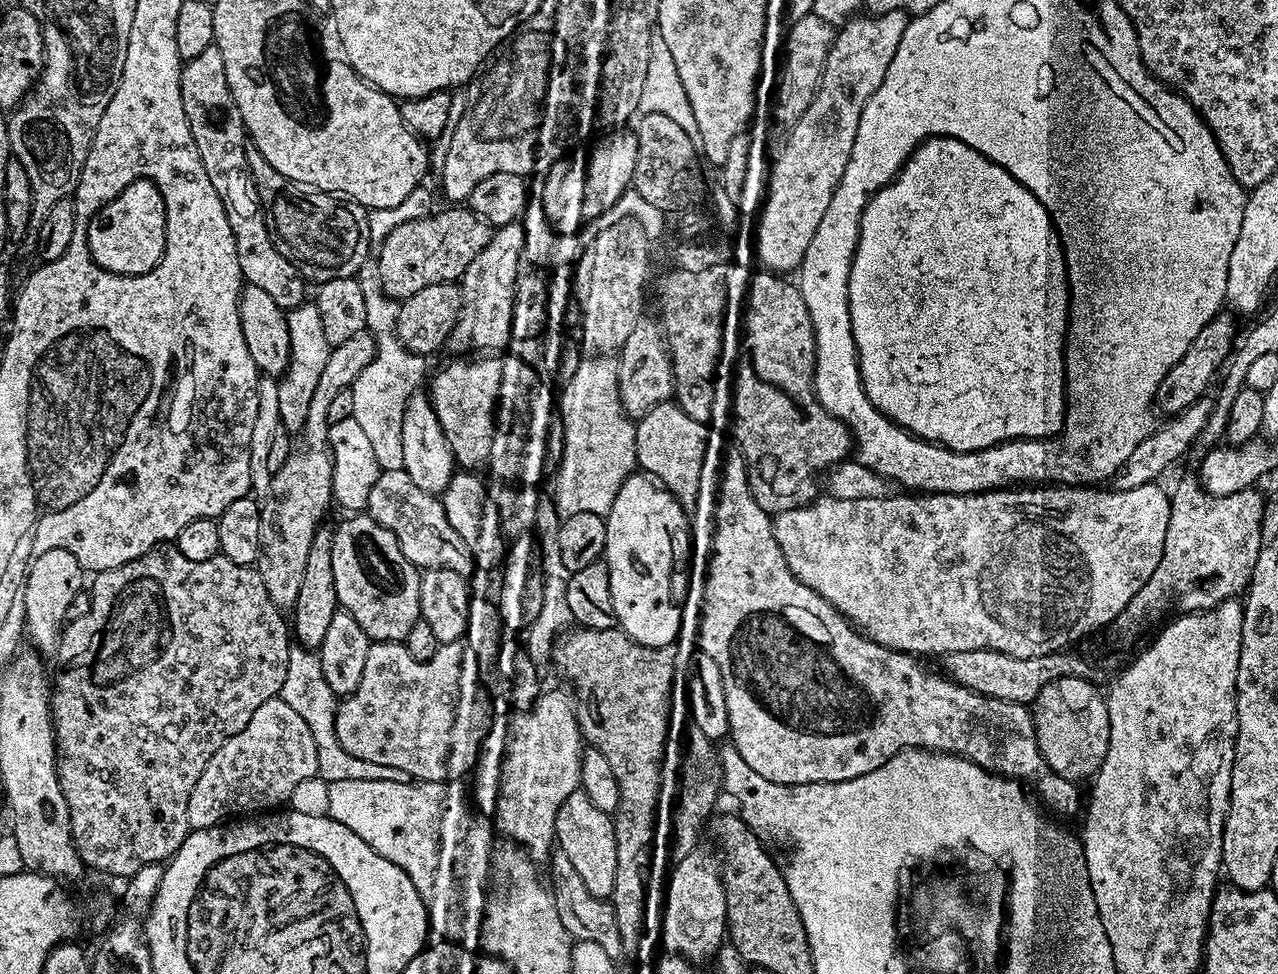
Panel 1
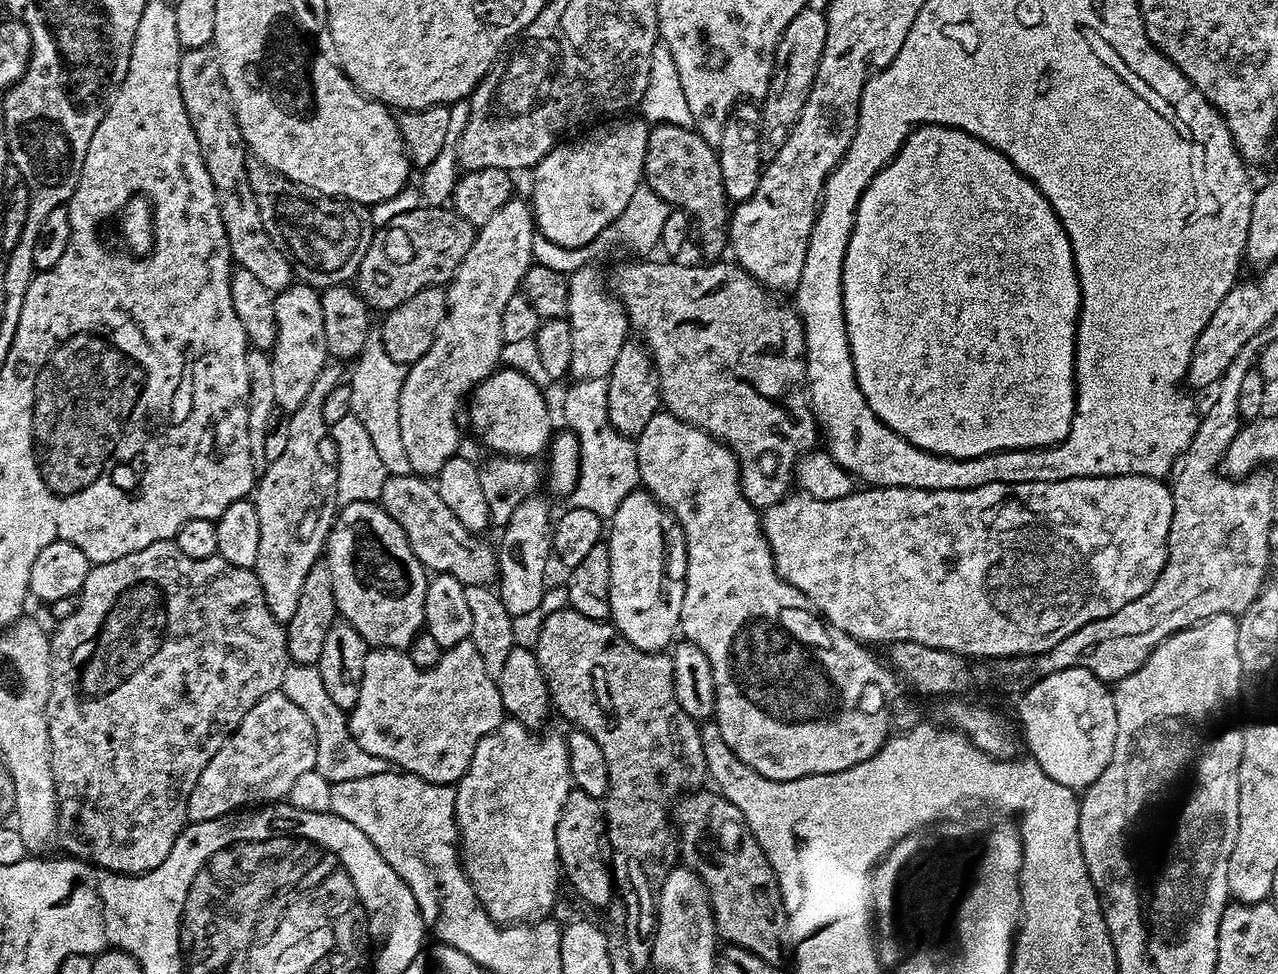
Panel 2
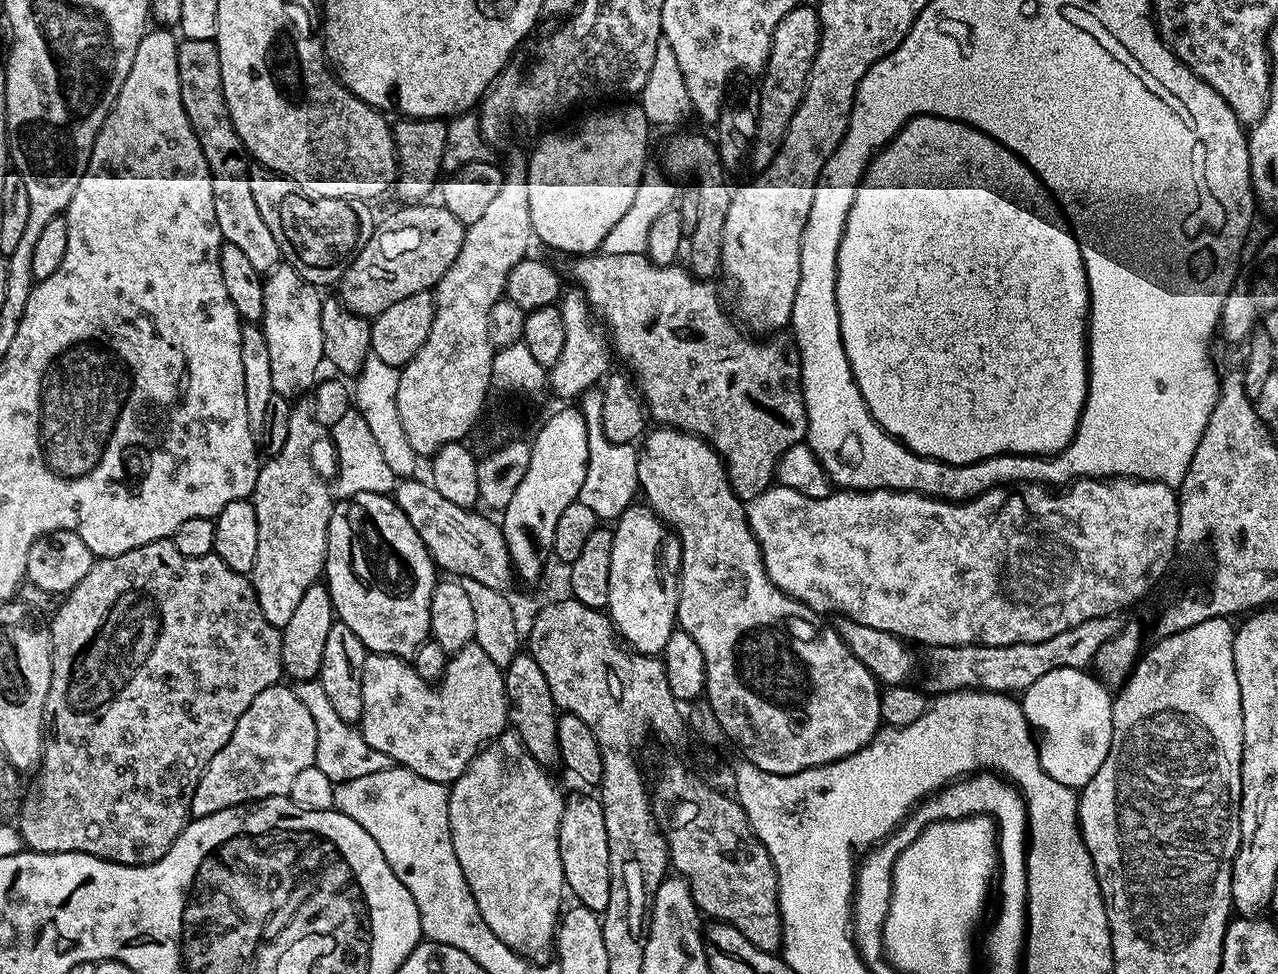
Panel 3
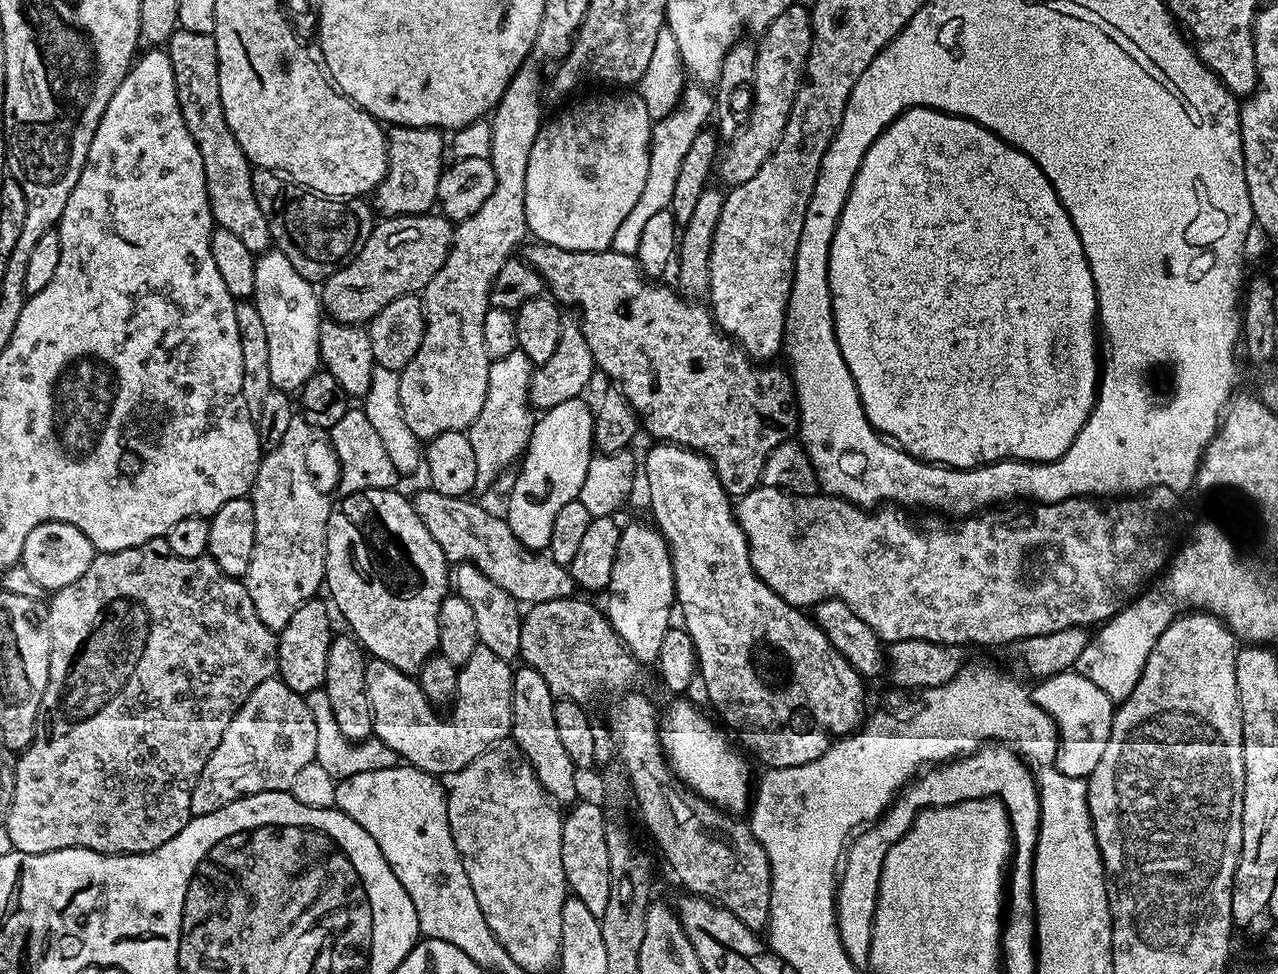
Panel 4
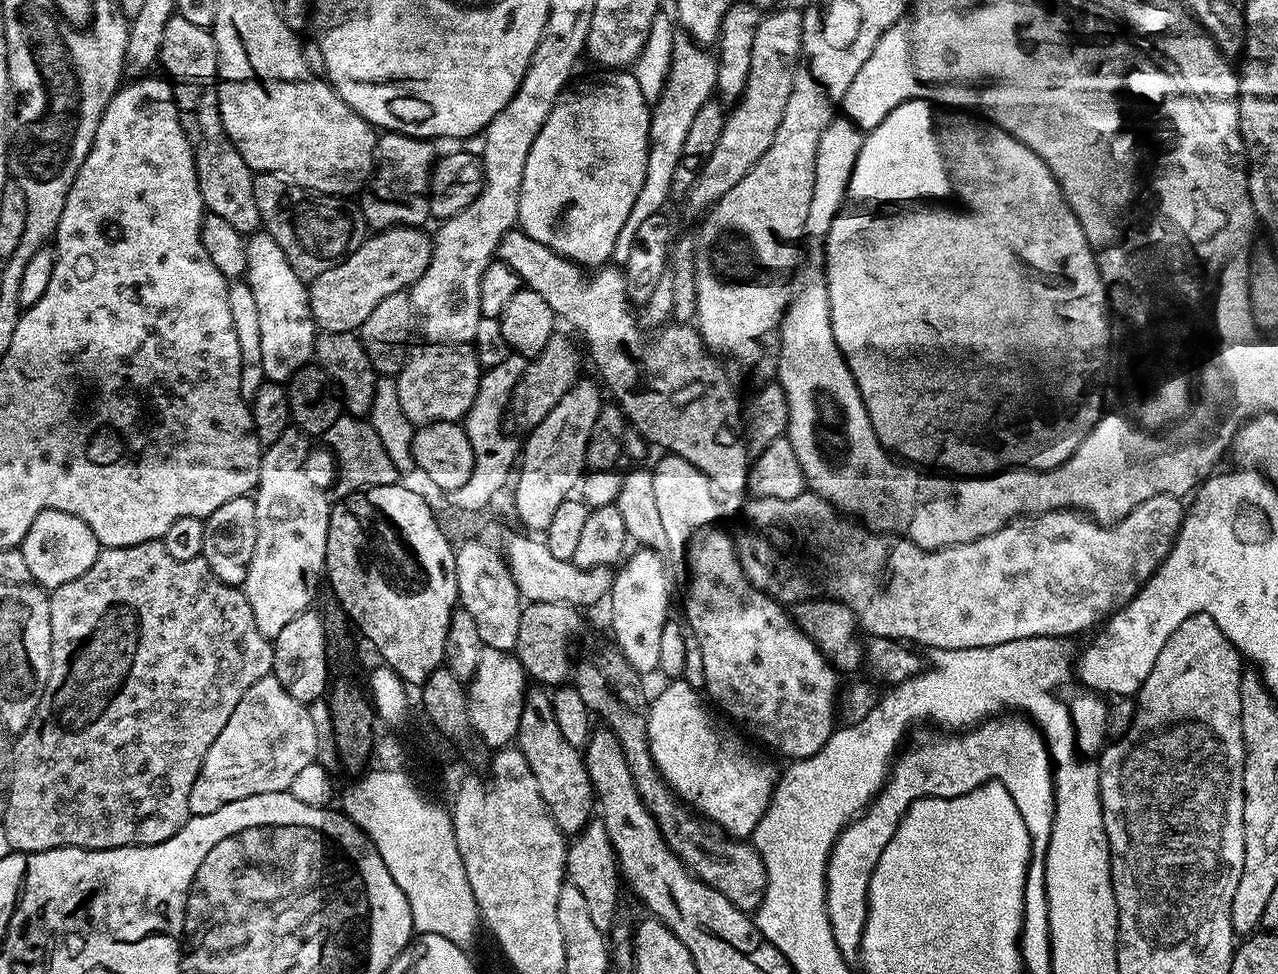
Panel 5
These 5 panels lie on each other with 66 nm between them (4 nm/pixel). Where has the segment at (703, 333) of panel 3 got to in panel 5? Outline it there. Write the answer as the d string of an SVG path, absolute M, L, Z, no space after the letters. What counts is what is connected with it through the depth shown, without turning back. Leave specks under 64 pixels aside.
M519 227L511 228L502 238L502 242L498 242L495 259L510 266L510 270L518 274L523 287L542 294L542 299L563 323L565 320L580 331L580 336L588 347L588 356L592 359L597 374L604 379L603 387L612 391L611 399L619 404L634 432L642 439L664 448L660 450L665 453L686 458L690 466L706 474L717 493L725 492L728 496L736 496L747 489L748 475L762 450L766 450L770 442L788 431L788 403L779 383L771 382L772 384L766 385L753 398L748 412L744 412L744 400L740 397L731 374L724 369L725 361L709 352L691 323L669 322L651 334L641 327L637 313L636 316L632 313L634 305L628 299L628 283L619 267L600 266L589 271L592 273L587 276L584 273L587 271L581 265L550 250L550 246L542 246L542 242L530 238L530 234L526 234Z

